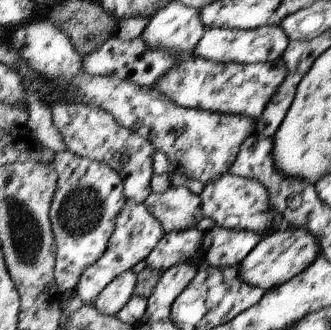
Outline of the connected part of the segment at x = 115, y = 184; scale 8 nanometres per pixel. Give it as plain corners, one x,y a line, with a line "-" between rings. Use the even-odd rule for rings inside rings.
70,151
56,154
58,175
50,207
50,222
56,247
54,282
60,293
74,291
82,273
105,253
115,218
126,204
121,174
107,164
79,157

